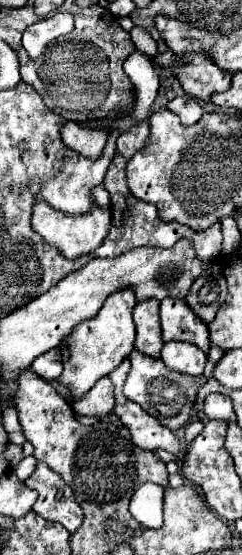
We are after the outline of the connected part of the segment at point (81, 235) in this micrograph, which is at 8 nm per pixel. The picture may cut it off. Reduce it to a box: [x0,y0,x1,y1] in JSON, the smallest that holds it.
[33,200,111,260]

